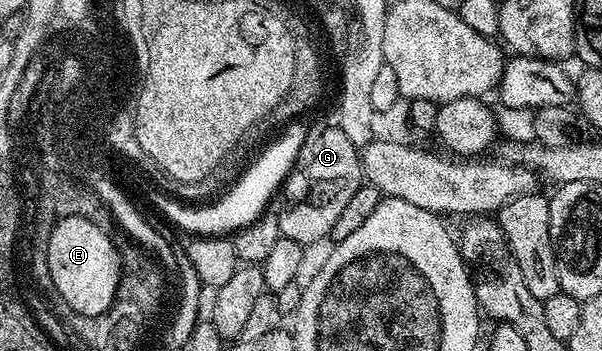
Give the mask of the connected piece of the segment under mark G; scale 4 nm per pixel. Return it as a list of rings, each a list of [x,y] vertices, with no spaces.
[[[314,123],[307,133],[295,163],[296,174],[286,177],[279,192],[281,208],[276,209],[281,234],[302,246],[310,246],[323,238],[325,240],[336,219],[363,185],[359,150],[336,123],[323,123]]]

